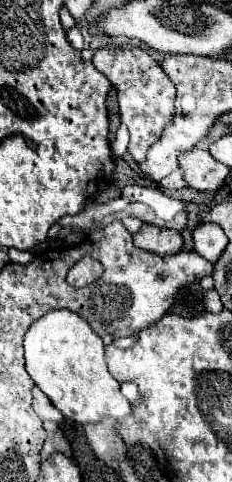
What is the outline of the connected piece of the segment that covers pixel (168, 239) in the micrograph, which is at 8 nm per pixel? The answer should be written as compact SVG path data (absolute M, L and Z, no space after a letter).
M144 223L138 231L138 247L158 255L178 253L182 249L182 243L182 233L176 229L160 229L156 225Z

